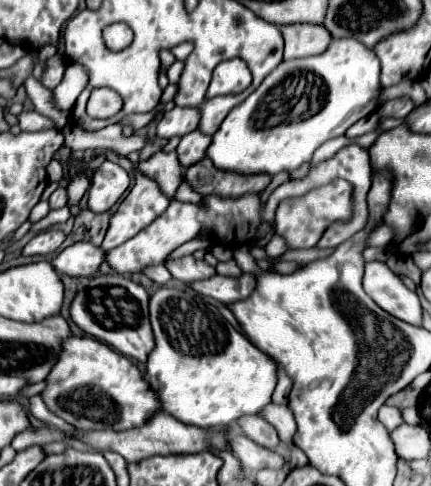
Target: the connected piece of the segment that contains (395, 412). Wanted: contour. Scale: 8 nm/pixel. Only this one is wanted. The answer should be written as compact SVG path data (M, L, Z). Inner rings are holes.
M382 406L378 418L380 418L380 422L382 422L390 432L392 432L394 428L398 428L398 426L404 422L400 410L398 410L398 408L392 408L392 406Z

